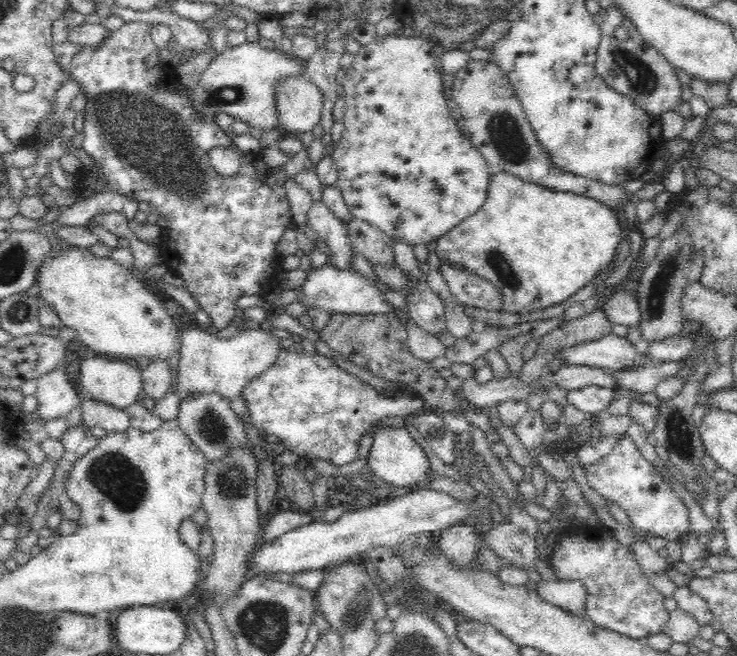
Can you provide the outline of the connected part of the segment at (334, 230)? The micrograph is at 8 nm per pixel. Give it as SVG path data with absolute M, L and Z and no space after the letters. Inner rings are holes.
M313 201L308 210L307 222L312 230L328 246L327 265L340 270L352 270L355 249L351 243L346 225L336 218L323 201Z

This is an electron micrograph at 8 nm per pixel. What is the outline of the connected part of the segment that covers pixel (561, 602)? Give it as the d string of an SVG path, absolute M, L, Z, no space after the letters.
M536 577L536 579L538 580L537 593L540 598L552 603L552 606L560 607L560 610L587 617L587 592L581 582L577 580L572 580L572 582L547 581L541 577Z

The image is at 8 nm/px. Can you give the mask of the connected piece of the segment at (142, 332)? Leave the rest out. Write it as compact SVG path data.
M70 246L65 250L51 250L48 261L41 267L36 285L41 291L39 303L44 302L52 306L63 327L74 330L76 339L86 348L98 354L105 354L107 358L114 356L127 362L134 362L135 358L151 358L168 363L174 354L180 352L181 332L164 308L163 302L147 290L146 284L147 282L138 280L113 259L98 258L89 250Z

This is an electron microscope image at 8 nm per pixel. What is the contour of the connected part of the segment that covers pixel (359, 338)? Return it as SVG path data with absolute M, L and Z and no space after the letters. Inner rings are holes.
M394 313L386 314L337 314L330 316L327 326L320 332L320 341L326 343L336 354L342 354L365 370L369 370L380 378L398 381L412 387L416 395L424 400L425 410L437 408L443 412L464 414L455 396L454 390L448 390L444 374L416 358L408 347L408 332L404 324L396 318Z

